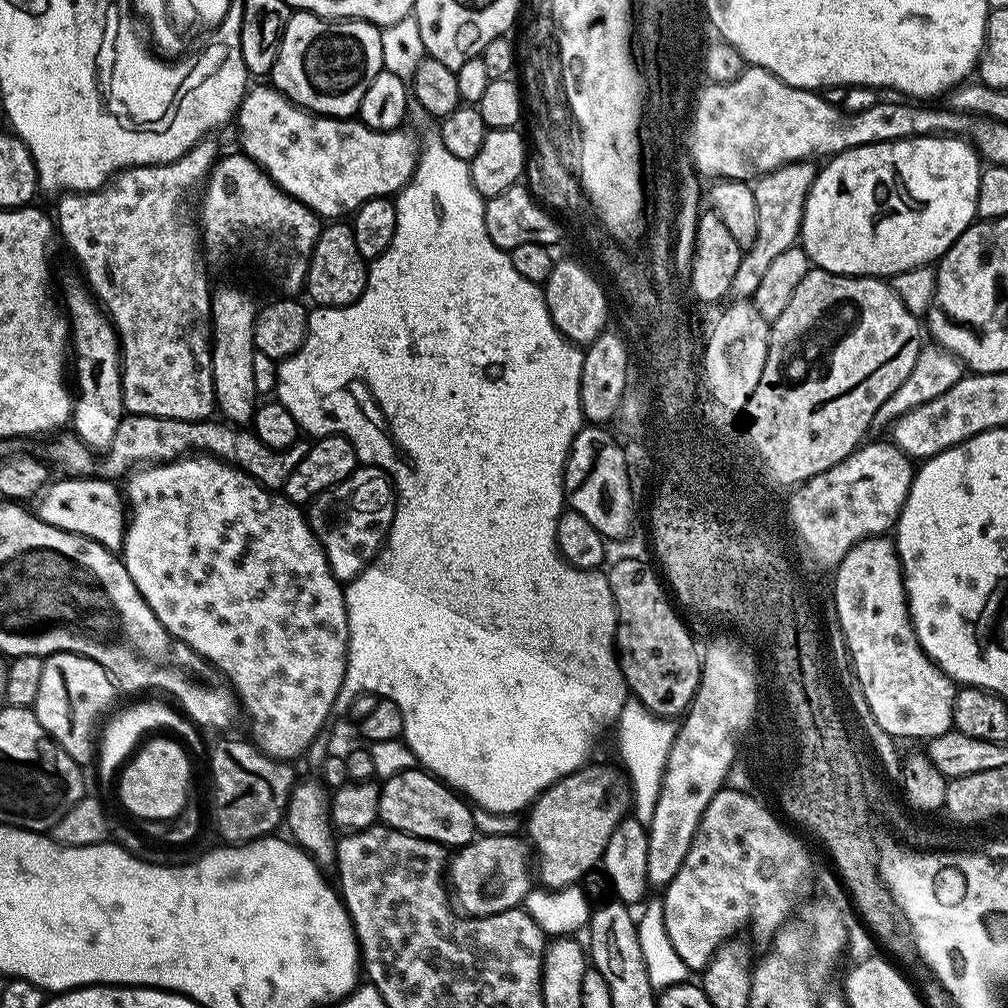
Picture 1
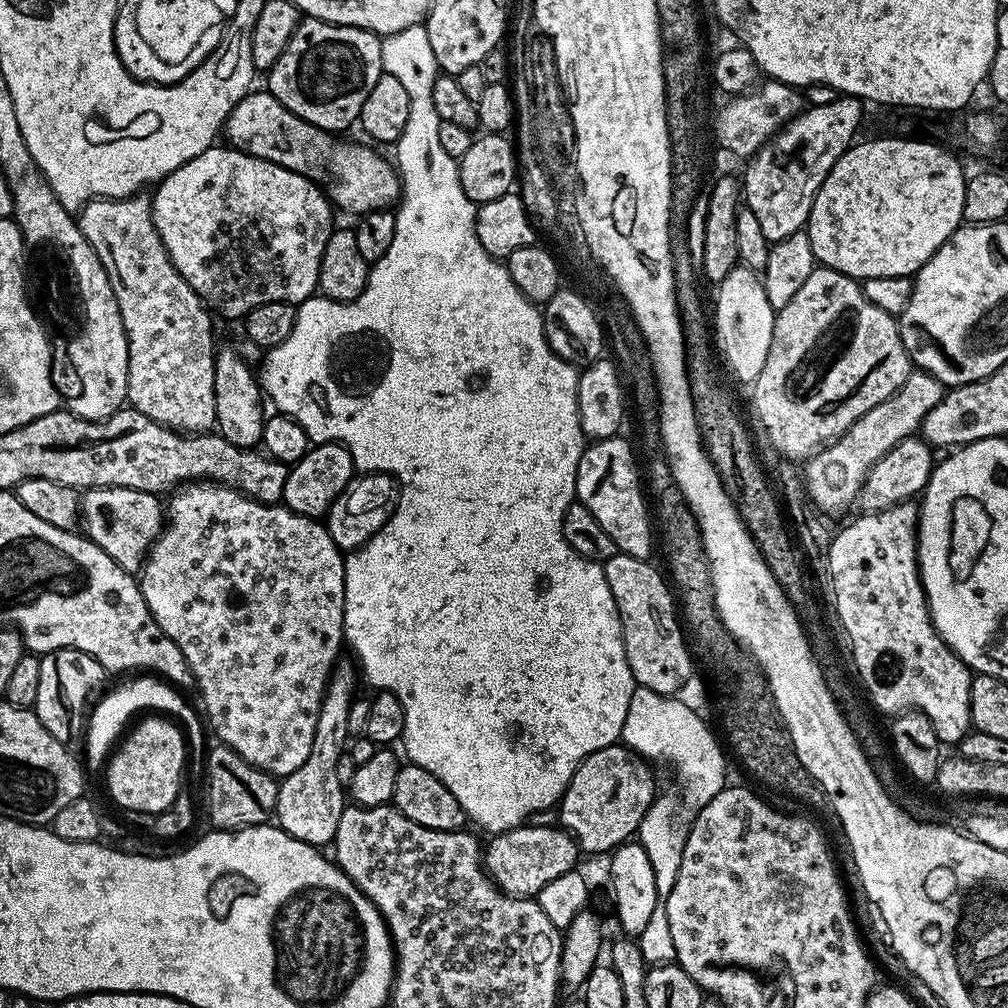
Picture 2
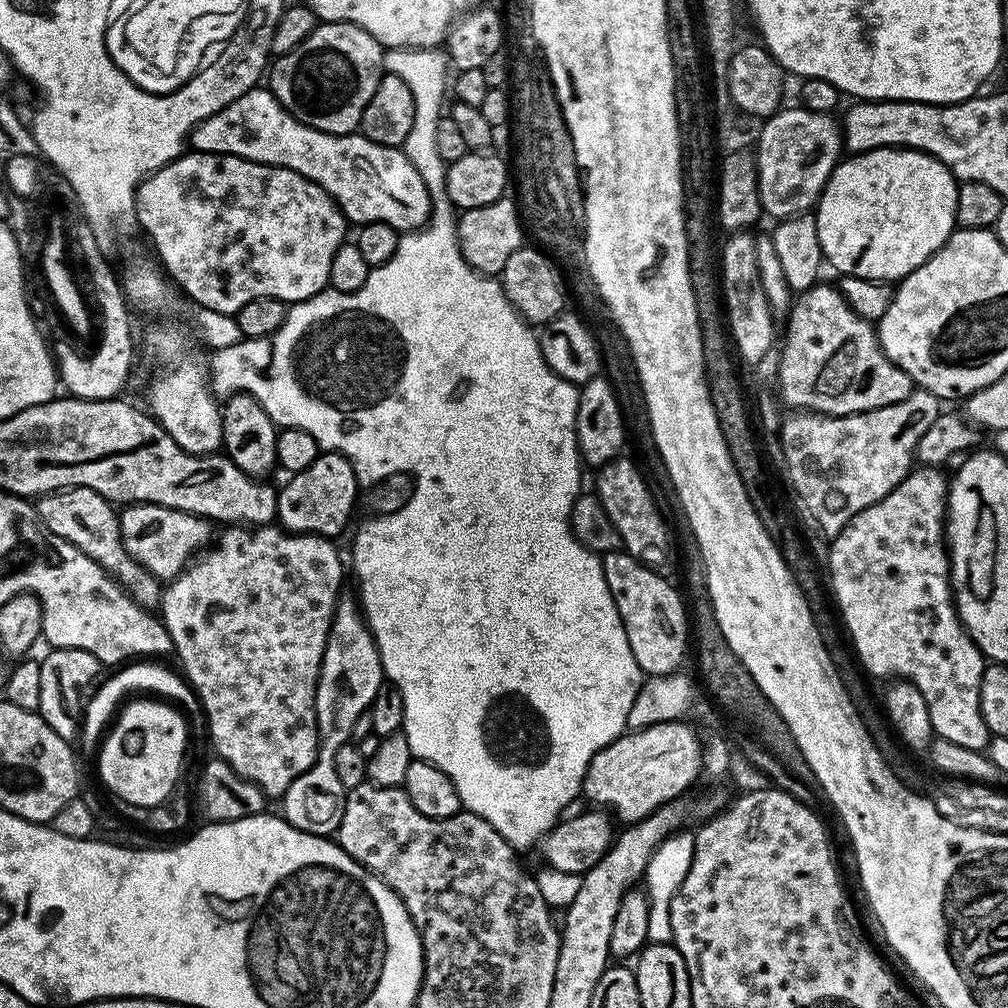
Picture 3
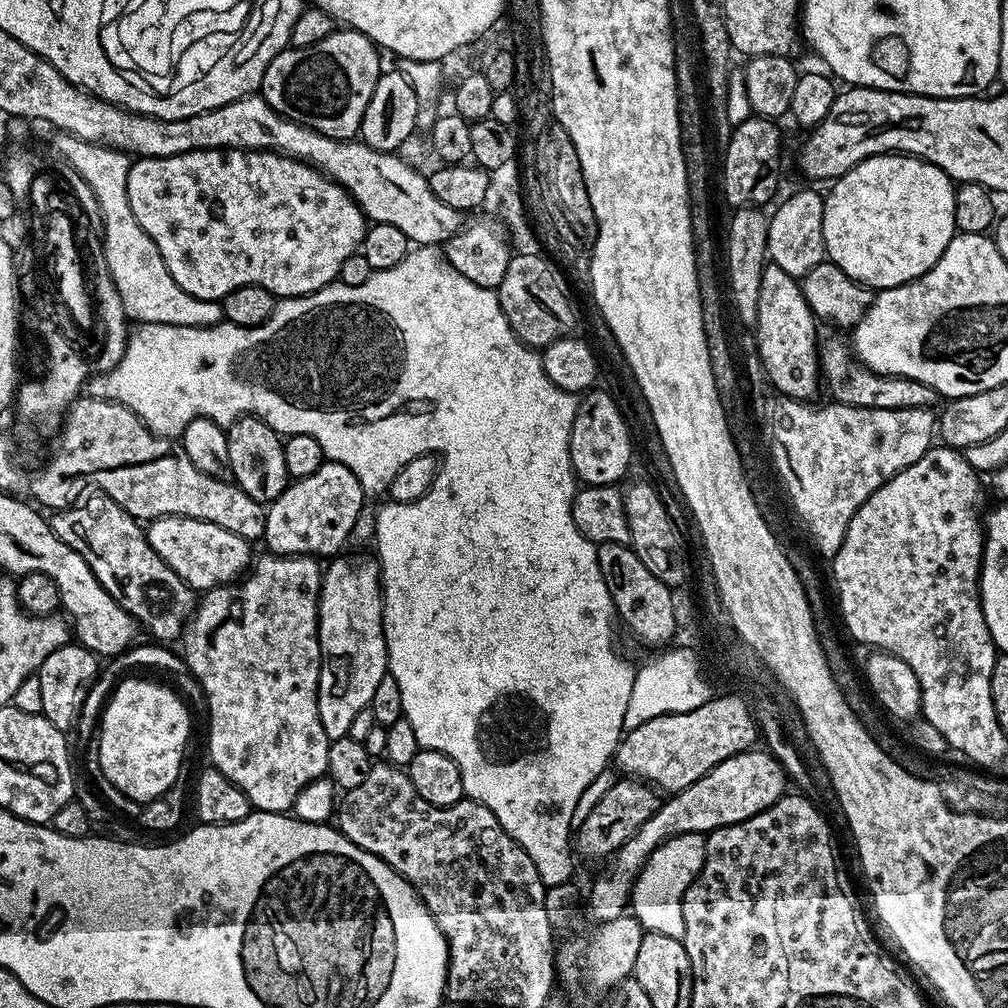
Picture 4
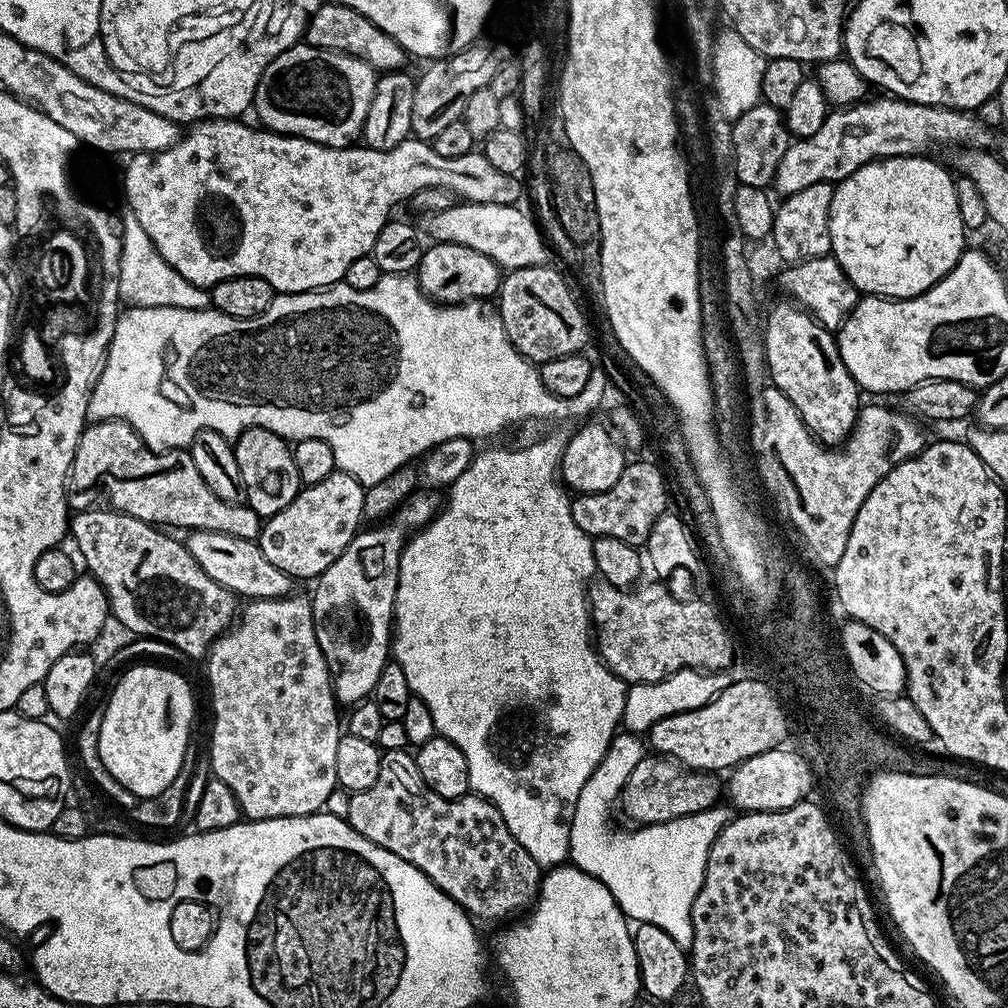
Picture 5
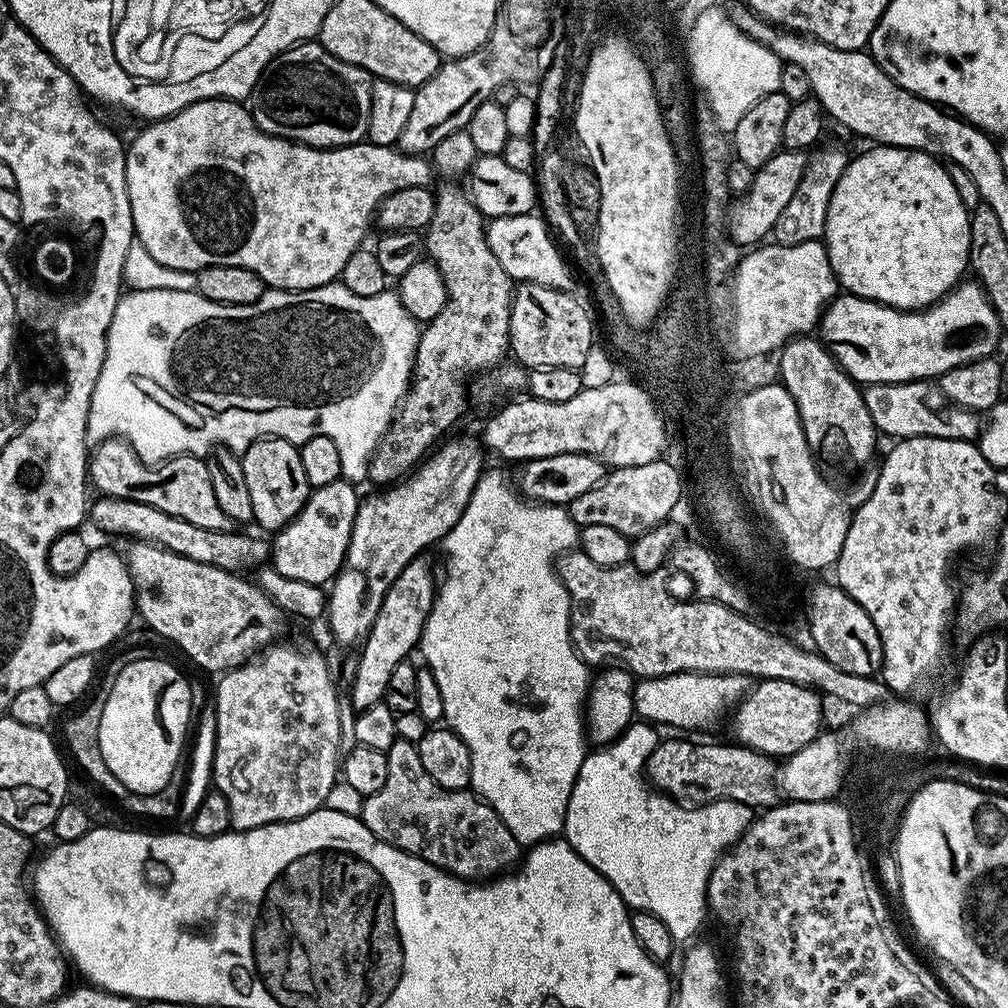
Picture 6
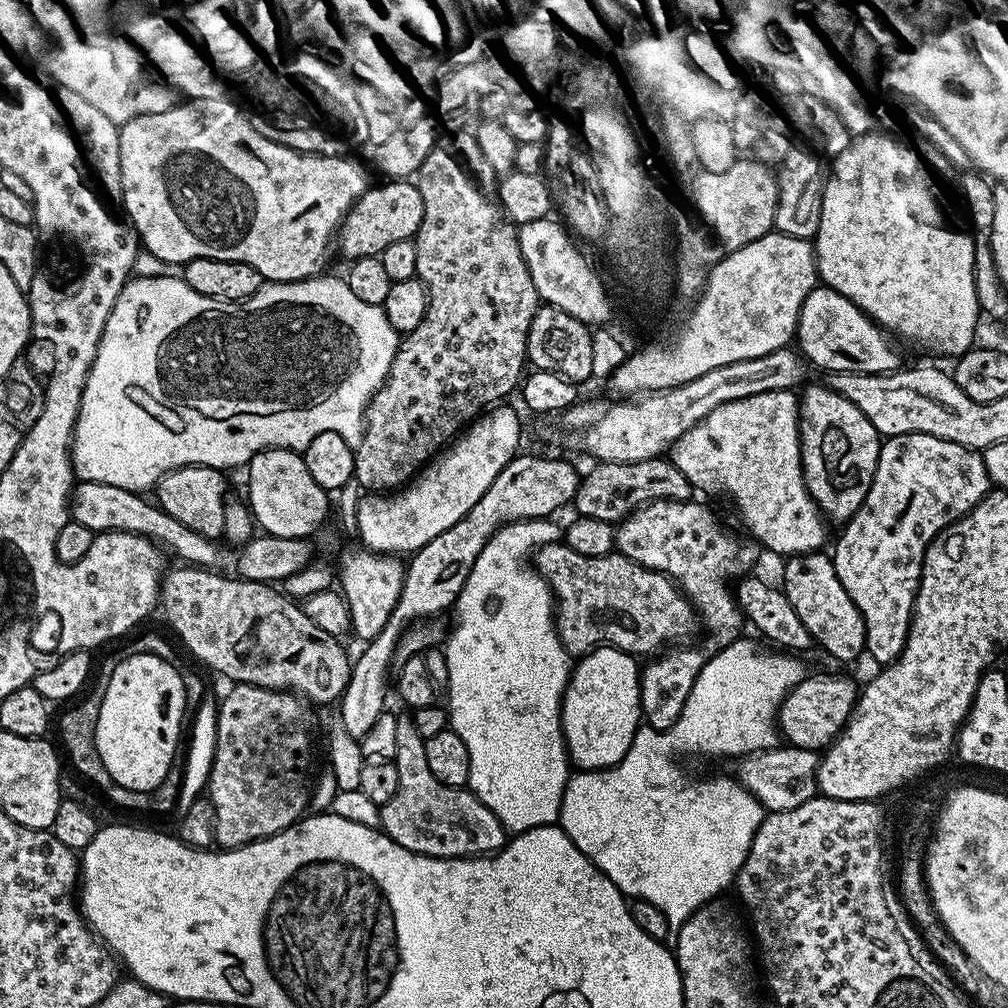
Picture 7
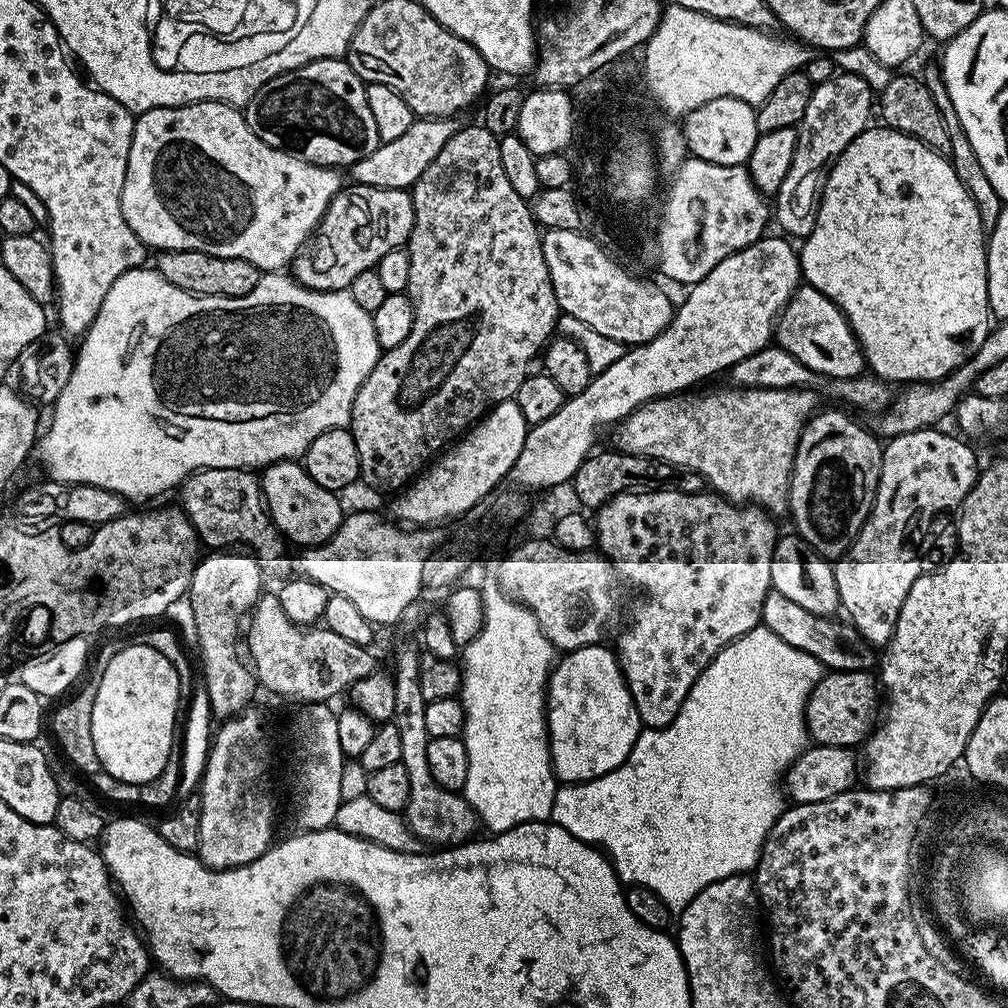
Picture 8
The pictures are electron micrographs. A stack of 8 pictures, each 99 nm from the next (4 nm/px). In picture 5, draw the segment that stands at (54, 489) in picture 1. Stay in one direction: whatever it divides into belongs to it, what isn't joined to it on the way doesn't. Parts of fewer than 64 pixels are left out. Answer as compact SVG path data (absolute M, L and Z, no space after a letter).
M189 531L187 536L186 543L194 562L198 562L198 566L202 566L202 570L206 570L206 574L210 574L214 582L218 582L218 586L226 586L226 590L236 593L237 597L251 602L293 595L293 577L278 570L278 566L274 566L270 558L262 554L256 540L234 538L230 534L221 532Z

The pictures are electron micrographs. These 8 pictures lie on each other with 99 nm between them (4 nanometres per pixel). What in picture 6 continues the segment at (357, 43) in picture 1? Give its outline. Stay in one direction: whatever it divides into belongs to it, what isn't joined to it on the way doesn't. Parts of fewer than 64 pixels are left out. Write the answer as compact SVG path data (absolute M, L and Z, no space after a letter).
M301 42L284 52L280 53L258 78L256 88L250 97L250 111L254 122L263 132L268 132L272 136L281 136L284 140L295 140L297 144L309 144L311 148L344 148L348 144L359 144L367 137L368 123L370 122L370 98L372 97L372 80L364 69L357 64L347 64L334 54L330 54L318 42Z

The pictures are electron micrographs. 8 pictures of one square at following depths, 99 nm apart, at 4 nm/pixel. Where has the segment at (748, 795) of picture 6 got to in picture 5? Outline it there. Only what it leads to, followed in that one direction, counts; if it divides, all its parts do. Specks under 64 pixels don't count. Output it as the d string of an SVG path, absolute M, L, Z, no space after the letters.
M646 754L638 762L638 766L634 766L634 770L630 770L630 778L626 778L624 787L620 790L618 797L618 808L624 811L624 816L636 826L645 824L661 824L662 822L670 822L674 818L682 818L683 816L693 816L699 812L705 812L707 808L713 807L717 803L716 800L722 796L722 780L719 775L711 772L697 772L694 768L686 768L679 764L678 761L659 754Z

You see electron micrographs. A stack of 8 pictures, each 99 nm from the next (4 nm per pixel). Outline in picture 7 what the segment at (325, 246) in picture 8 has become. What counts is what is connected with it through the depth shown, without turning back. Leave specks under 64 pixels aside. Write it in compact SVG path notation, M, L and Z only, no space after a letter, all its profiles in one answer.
M392 180L384 183L388 184L380 184L377 188L376 185L369 187L344 215L344 223L338 229L338 248L340 244L340 252L345 256L345 261L351 262L363 256L379 256L382 250L386 250L386 246L415 237L422 222L422 194L419 187L408 180Z

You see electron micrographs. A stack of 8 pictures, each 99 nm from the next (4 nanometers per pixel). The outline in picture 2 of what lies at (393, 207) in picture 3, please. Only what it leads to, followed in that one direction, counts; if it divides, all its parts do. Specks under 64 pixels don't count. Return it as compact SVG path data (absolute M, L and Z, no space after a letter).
M267 90L249 91L232 107L232 113L228 115L228 121L224 123L223 135L228 135L227 143L254 158L262 158L266 162L274 162L286 170L294 170L298 174L312 178L315 172L328 171L332 175L332 192L330 188L330 200L337 209L344 212L356 212L363 214L366 212L382 212L391 209L399 201L402 195L402 185L400 183L400 173L394 167L393 161L384 156L379 156L375 152L375 147L364 144L343 144L340 138L333 139L329 133L323 132L321 128L315 128L310 122L298 118L278 98L274 98Z

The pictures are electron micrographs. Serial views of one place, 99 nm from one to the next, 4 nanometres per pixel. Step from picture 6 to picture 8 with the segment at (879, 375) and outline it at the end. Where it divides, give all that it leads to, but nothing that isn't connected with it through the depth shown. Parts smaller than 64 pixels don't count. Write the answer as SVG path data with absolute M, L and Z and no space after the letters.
M807 282L801 283L780 313L774 329L774 340L782 350L794 354L802 366L836 380L861 375L866 368L864 352L856 341L852 327L848 325L848 319L840 313L837 304L830 302L830 298Z

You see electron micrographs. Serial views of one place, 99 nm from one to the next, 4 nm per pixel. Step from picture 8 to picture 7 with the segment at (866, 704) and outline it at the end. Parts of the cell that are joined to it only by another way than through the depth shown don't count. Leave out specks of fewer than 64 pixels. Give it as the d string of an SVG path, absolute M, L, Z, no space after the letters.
M824 672L821 676L805 675L804 680L788 691L780 704L778 728L789 745L794 748L827 749L840 735L840 729L848 723L856 706L858 684L848 676L835 676Z

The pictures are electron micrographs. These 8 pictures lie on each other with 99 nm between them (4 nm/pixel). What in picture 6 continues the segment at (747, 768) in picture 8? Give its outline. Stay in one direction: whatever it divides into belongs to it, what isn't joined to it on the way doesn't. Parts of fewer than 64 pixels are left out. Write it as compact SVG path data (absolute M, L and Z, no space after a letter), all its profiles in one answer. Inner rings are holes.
M679 672L673 676L641 679L634 688L634 712L639 719L641 716L644 720L673 720L680 728L704 728L707 724L714 723L724 711L727 713L735 709L749 688L749 681L743 675ZM633 722L617 740L592 750L596 752L589 751L578 770L574 790L570 790L562 836L582 859L610 881L629 909L662 918L673 940L692 942L697 939L696 931L703 926L708 912L708 879L712 868L744 835L754 812L737 800L685 806L653 788L646 779L646 769L648 755L657 743L658 735L650 725Z

